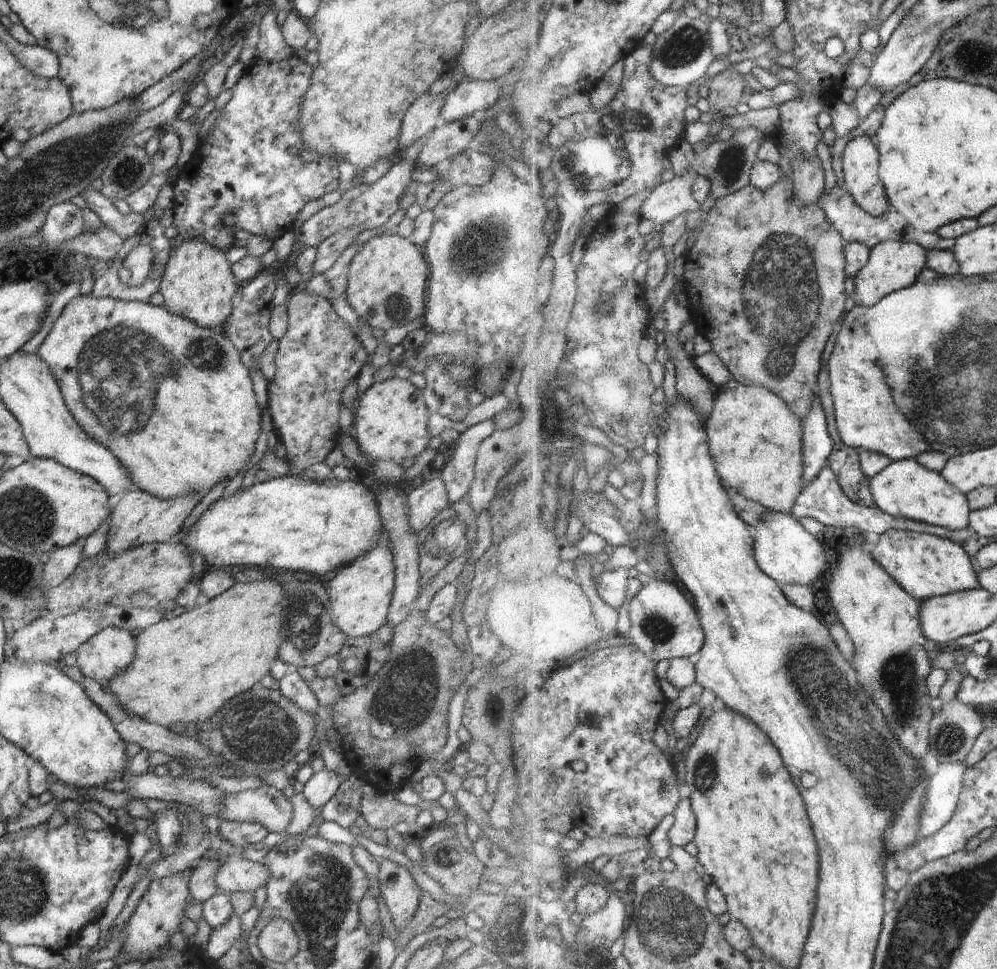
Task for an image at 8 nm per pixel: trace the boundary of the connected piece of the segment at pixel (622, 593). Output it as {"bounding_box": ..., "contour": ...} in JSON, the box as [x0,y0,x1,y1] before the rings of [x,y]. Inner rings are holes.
{"bounding_box":[593,568,629,608],"contour":[[[629,568],[606,571],[593,579],[599,597],[613,608],[626,606],[628,600]]]}

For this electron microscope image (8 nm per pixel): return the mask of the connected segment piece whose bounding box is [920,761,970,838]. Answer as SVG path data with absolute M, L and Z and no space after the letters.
M965 761L941 763L939 771L931 776L929 801L920 830L921 838L938 834L952 822L961 801L969 768Z

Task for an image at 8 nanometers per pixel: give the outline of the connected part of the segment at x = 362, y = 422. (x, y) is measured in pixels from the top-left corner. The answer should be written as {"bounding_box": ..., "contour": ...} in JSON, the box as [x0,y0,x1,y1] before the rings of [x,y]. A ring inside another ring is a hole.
{"bounding_box":[353,377,431,461],"contour":[[[399,377],[373,383],[356,401],[353,410],[353,436],[361,452],[370,460],[394,461],[415,459],[428,446],[431,434],[428,431],[429,408],[423,401],[423,389]]]}

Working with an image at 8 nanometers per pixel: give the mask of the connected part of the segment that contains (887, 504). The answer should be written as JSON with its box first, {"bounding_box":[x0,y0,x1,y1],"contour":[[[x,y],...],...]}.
{"bounding_box":[871,459,974,531],"contour":[[[918,459],[894,461],[880,475],[872,478],[871,487],[877,506],[892,516],[940,525],[953,531],[961,531],[971,526],[971,516],[974,510],[971,507],[969,496],[956,488],[941,472],[926,468],[926,465]]]}

